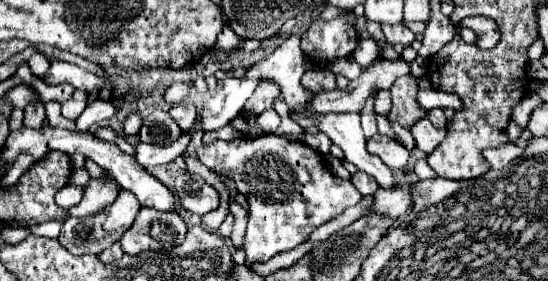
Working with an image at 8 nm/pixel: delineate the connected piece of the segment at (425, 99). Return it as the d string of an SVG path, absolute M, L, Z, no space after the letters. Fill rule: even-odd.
M419 89L417 103L427 111L434 108L461 109L463 107L463 103L457 95L443 93L443 91L437 91L437 89Z

